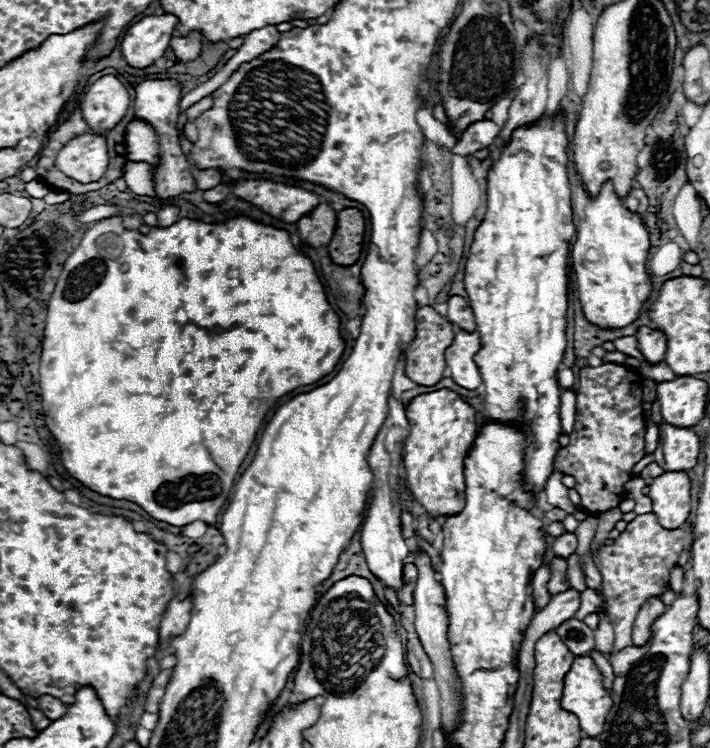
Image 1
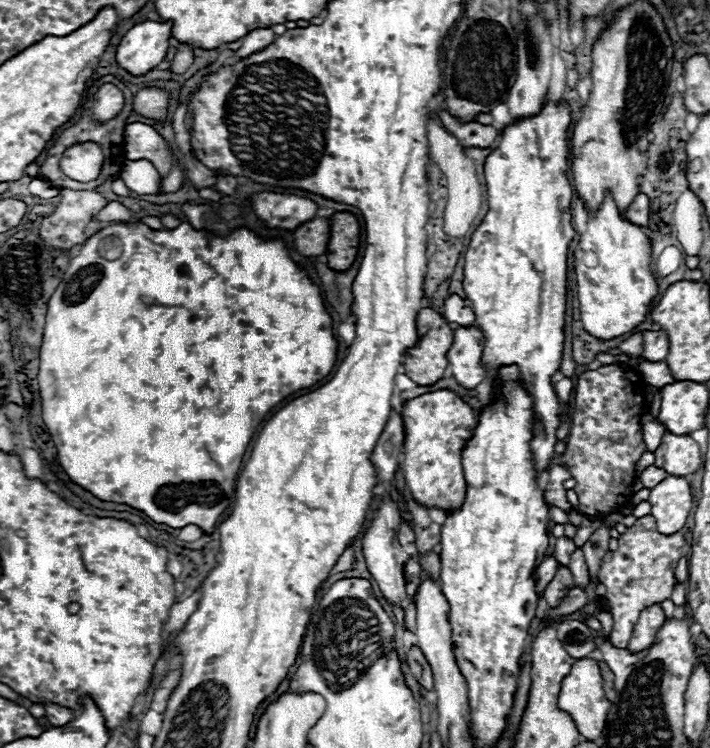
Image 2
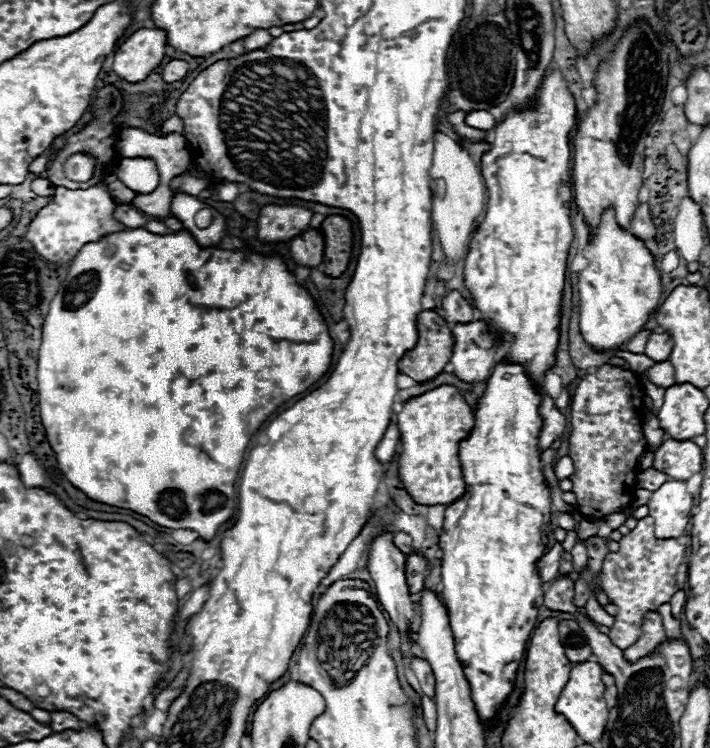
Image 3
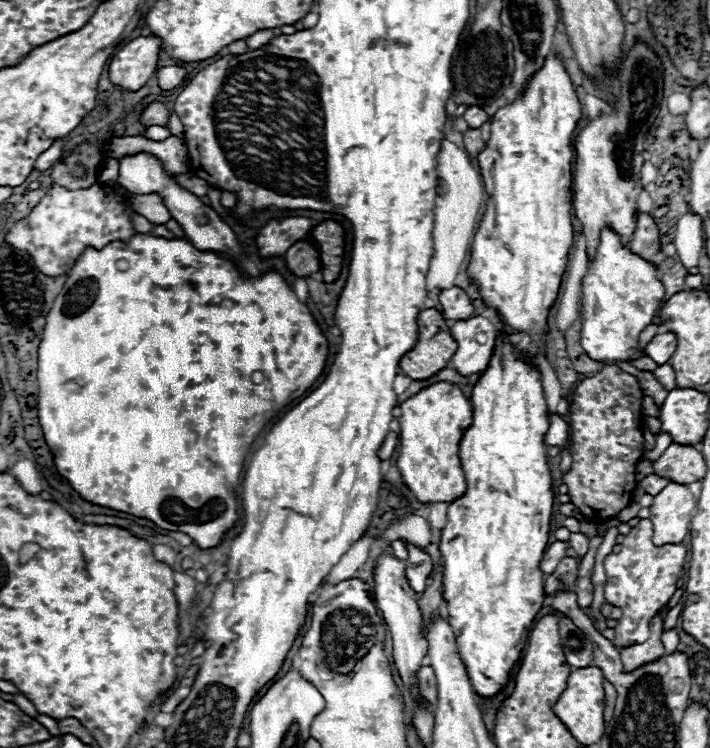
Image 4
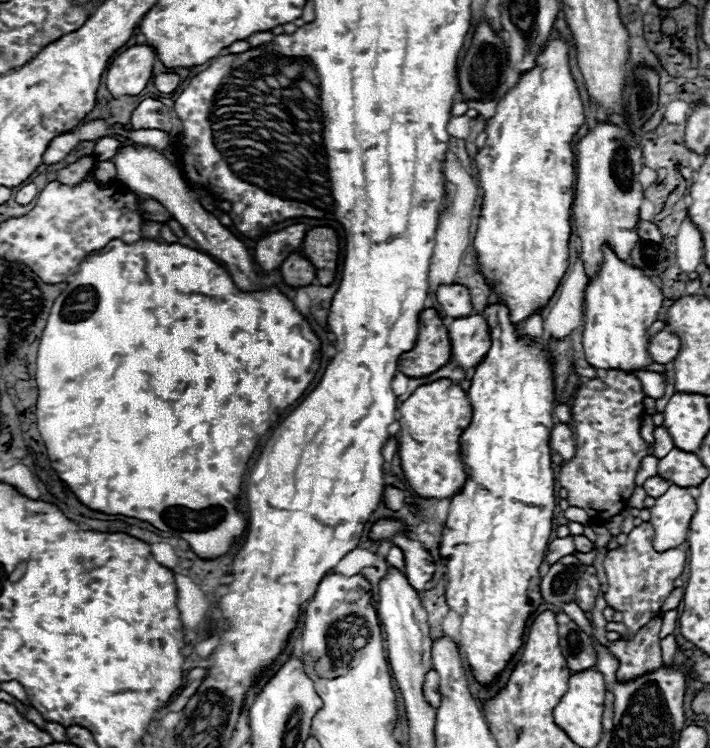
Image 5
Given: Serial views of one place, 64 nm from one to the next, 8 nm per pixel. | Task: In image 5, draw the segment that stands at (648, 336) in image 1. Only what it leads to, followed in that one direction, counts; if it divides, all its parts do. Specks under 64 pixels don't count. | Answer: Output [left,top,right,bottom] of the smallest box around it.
[648,332,680,364]

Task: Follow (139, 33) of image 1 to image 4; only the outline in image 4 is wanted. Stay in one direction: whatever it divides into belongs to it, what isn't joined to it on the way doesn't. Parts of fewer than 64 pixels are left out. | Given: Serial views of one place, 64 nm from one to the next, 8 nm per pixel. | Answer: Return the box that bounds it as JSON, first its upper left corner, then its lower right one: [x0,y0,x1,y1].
[110,34,162,90]

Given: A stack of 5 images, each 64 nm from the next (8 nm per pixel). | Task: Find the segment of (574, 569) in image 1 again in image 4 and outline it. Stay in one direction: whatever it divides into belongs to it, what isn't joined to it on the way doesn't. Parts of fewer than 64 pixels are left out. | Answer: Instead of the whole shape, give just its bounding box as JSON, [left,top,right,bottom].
[570,532,588,558]

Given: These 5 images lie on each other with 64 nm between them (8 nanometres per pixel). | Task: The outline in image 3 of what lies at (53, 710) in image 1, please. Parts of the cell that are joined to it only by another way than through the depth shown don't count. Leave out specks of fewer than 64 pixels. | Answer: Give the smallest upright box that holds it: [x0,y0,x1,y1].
[50,710,80,732]

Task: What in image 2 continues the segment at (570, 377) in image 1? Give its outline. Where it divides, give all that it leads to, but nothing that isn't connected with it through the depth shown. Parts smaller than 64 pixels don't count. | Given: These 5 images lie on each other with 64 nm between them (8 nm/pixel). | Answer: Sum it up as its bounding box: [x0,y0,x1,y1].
[556,376,574,402]

